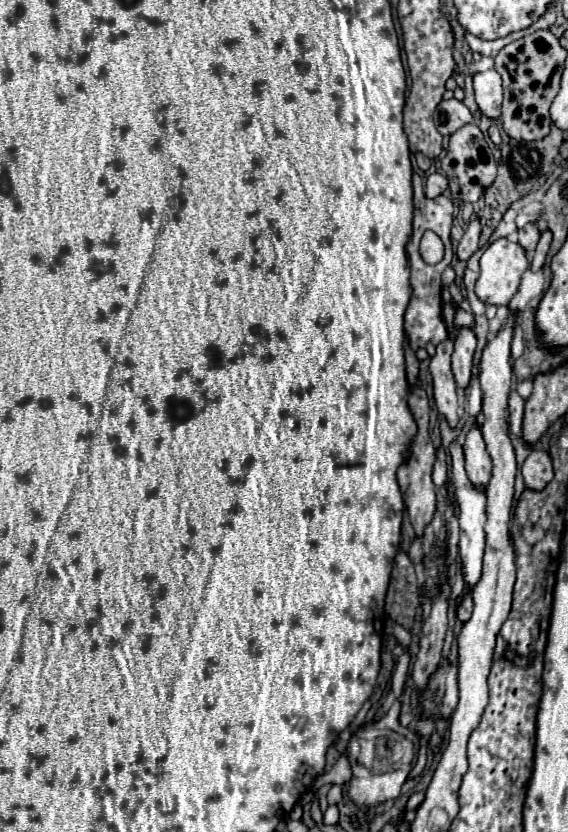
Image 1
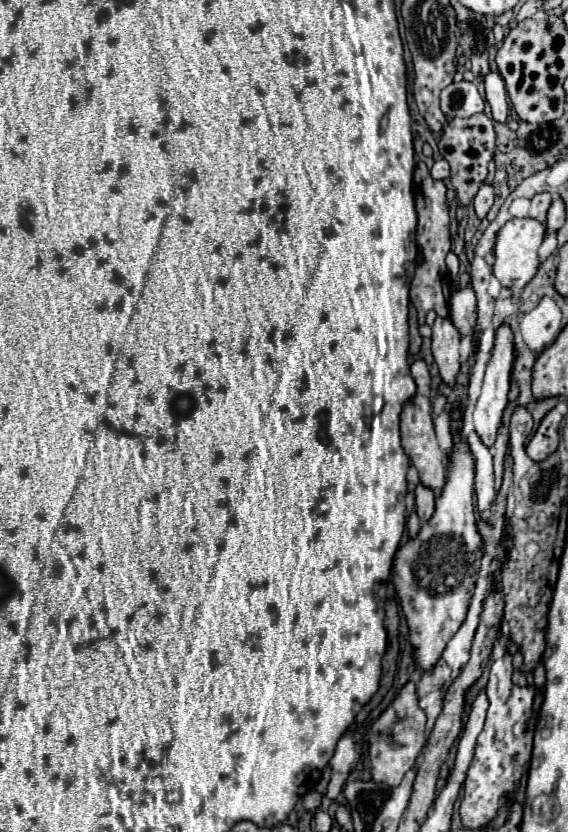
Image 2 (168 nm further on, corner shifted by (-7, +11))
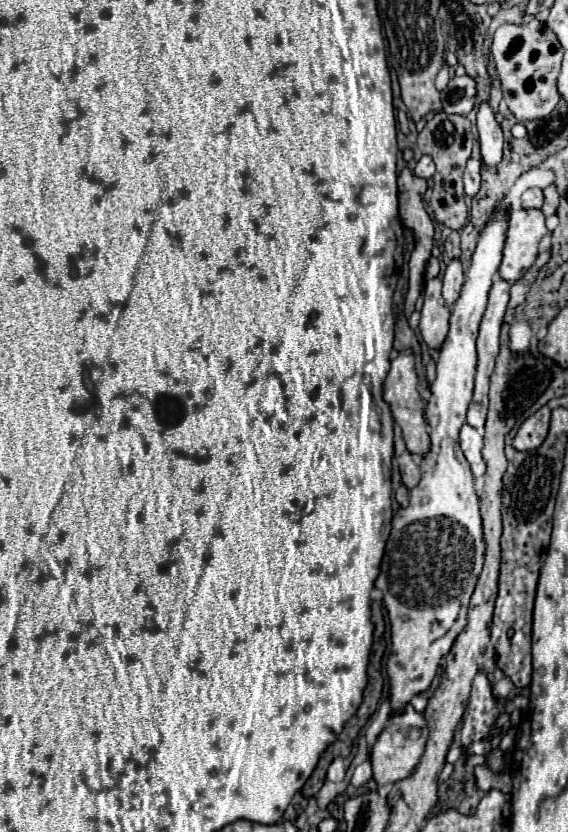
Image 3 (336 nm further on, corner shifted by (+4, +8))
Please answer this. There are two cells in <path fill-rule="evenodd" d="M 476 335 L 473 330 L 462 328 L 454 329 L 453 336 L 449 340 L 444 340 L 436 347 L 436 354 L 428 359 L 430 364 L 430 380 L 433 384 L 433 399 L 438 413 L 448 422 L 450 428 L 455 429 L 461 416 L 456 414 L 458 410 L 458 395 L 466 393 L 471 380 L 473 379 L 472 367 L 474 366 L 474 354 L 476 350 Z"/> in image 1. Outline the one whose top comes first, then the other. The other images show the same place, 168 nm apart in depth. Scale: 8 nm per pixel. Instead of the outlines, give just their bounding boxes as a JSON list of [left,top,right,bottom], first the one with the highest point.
[[451,328,477,393],[427,337,461,429]]

